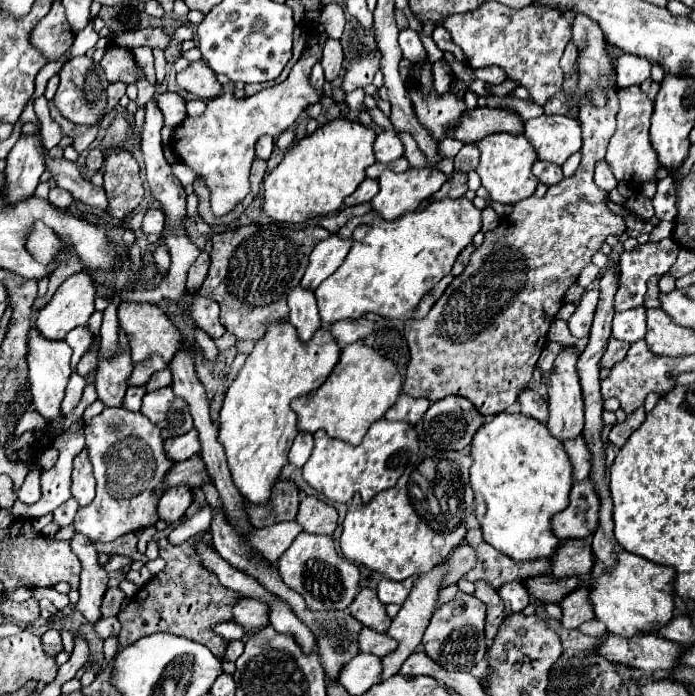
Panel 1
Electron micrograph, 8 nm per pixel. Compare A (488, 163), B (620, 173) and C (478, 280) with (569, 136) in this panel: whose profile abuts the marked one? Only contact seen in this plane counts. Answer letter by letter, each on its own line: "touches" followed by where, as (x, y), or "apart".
A: touches (531, 144)
B: apart
C: touches (581, 134)

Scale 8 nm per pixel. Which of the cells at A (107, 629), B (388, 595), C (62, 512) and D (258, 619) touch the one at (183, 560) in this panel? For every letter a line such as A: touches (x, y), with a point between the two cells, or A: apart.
A: touches (120, 625)
B: apart
C: apart
D: touches (234, 606)

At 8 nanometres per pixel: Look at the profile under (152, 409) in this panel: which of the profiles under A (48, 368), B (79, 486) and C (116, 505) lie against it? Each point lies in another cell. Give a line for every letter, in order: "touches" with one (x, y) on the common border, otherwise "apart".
A: apart
B: apart
C: touches (153, 423)

